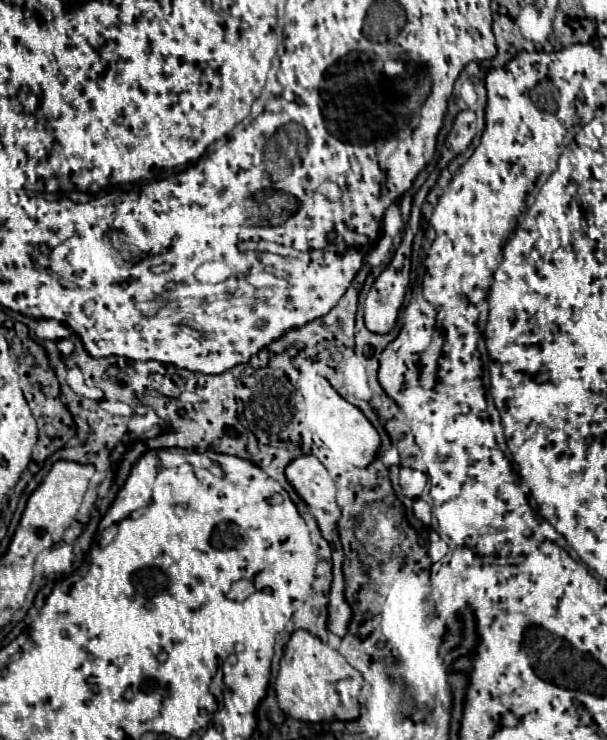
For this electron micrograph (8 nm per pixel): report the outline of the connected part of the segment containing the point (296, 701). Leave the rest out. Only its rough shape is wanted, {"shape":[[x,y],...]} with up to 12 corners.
{"shape":[[311,632],[285,646],[274,688],[303,722],[355,720],[361,674]]}

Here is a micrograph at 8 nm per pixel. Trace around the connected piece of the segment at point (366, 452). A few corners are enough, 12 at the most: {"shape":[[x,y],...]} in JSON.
{"shape":[[321,376],[301,384],[309,428],[349,464],[375,460],[381,438]]}

